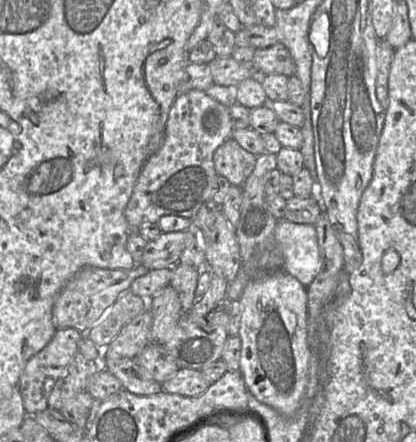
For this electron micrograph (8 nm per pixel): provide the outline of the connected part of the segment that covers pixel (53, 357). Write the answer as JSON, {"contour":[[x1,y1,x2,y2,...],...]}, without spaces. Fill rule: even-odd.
{"contour":[[73,328,57,329,51,341,26,363,18,383,23,406,28,416,33,416,48,408,48,398,58,379,78,352,78,343,82,334]]}

